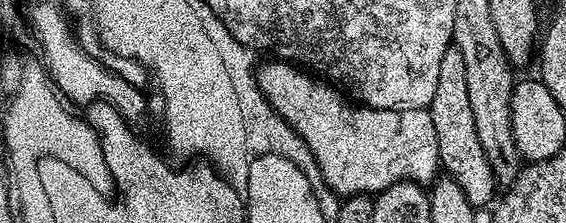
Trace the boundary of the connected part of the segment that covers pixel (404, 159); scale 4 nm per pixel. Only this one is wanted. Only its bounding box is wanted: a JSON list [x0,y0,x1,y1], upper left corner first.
[256,61,441,196]

